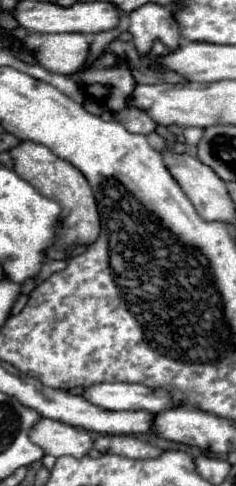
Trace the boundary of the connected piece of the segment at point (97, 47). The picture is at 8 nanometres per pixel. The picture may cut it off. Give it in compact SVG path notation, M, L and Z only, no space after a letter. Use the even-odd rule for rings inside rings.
M112 29L112 31L104 31L104 33L90 35L88 39L90 39L92 45L90 45L90 55L88 55L88 59L86 59L86 65L92 63L92 61L96 61L96 57L100 57L102 51L106 51L108 43L110 43L112 39L116 39L120 33L122 33L120 29Z

